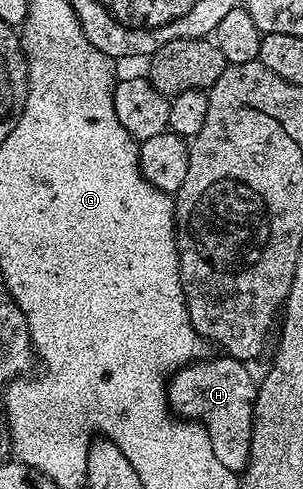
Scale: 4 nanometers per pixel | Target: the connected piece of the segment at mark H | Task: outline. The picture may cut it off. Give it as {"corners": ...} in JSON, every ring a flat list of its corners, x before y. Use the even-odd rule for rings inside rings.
{"corners":[[218,354,215,360,203,358,175,372,168,381,170,410,184,420,192,420,205,428,212,442,212,454,227,473,245,472,252,450,254,399,258,393,256,376,243,361]]}

